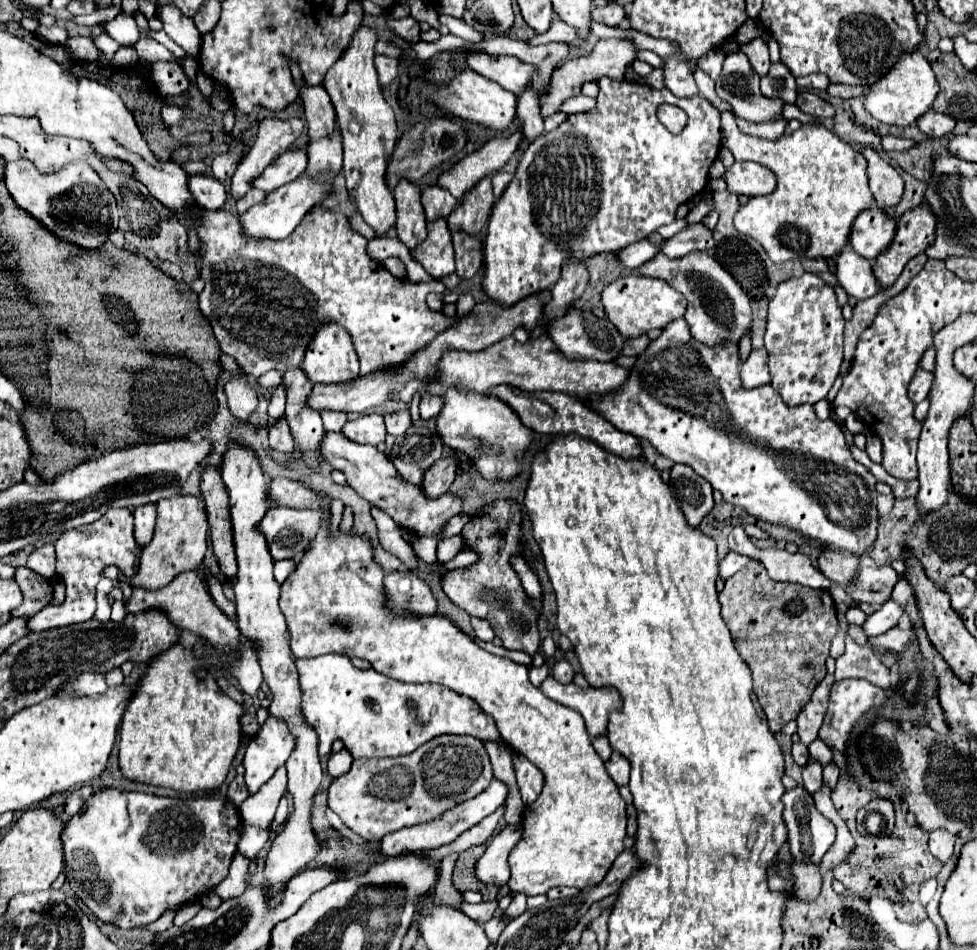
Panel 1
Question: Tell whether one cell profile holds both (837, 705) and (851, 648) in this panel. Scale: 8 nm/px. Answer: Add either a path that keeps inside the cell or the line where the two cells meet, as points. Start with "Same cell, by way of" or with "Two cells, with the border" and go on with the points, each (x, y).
Two cells, with the border (835, 681), (863, 678), (876, 686), (880, 686), (880, 688), (884, 688), (884, 690), (890, 691)

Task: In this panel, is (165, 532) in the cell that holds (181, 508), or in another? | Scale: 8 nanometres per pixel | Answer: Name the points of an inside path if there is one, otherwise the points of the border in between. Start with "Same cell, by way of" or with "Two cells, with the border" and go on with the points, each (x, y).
Same cell, by way of (172, 525)

